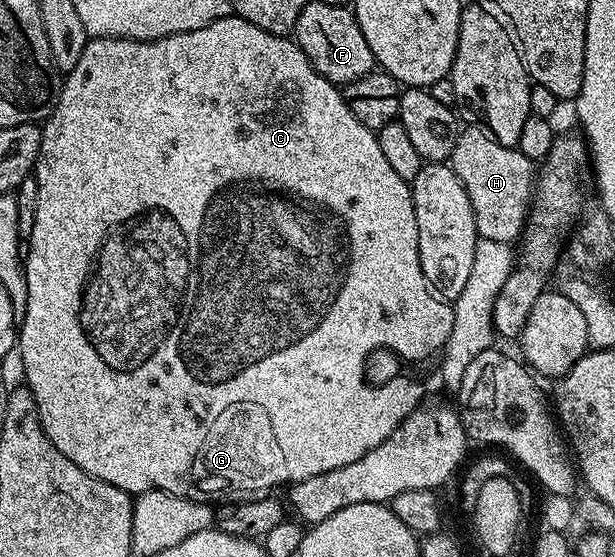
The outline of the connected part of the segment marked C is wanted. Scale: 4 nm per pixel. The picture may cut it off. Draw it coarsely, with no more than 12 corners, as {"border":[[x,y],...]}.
{"border":[[292,37],[95,38],[19,355],[134,496],[297,482],[442,349],[410,183]]}

